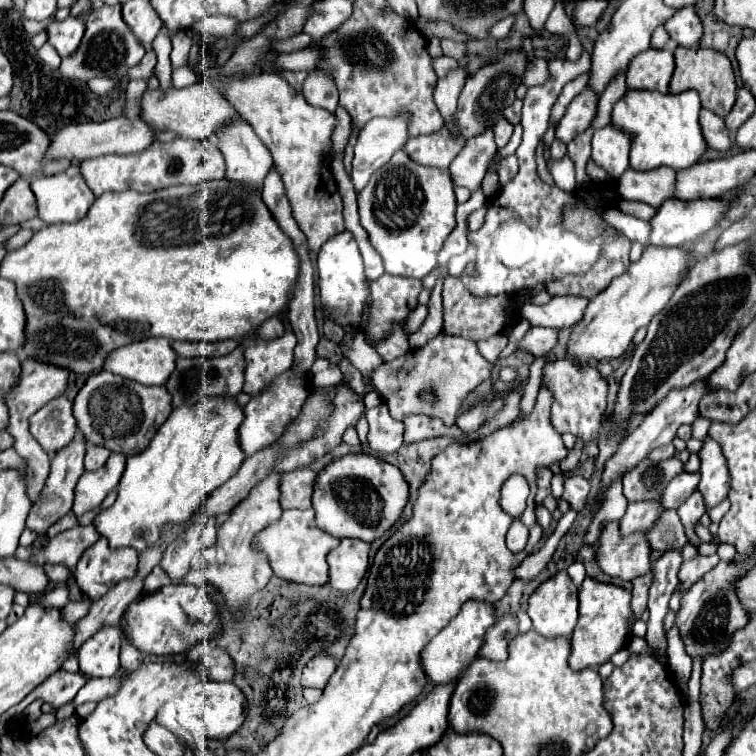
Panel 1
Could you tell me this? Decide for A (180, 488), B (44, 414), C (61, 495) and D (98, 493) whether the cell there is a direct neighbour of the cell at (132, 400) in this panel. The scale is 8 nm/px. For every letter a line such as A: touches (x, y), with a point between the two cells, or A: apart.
A: touches (152, 438)
B: touches (74, 417)
C: touches (83, 438)
D: touches (119, 453)

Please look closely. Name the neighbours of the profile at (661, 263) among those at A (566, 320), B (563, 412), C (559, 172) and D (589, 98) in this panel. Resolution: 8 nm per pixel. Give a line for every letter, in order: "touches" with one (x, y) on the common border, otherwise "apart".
A: touches (582, 314)
B: touches (577, 365)
C: apart
D: apart

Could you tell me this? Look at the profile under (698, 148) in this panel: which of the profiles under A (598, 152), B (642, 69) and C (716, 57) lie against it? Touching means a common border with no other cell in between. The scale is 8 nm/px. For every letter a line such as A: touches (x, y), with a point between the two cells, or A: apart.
A: touches (632, 140)
B: touches (648, 89)
C: touches (690, 89)

